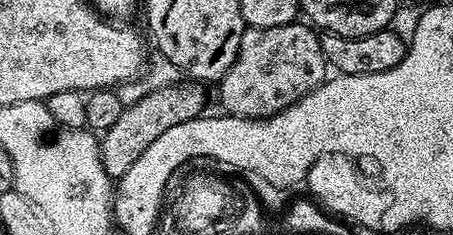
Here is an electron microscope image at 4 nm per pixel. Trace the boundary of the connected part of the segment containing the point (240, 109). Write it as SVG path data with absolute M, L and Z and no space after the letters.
M307 22L274 25L272 29L245 27L234 65L218 80L225 112L243 119L265 119L306 97L329 74L320 35Z

